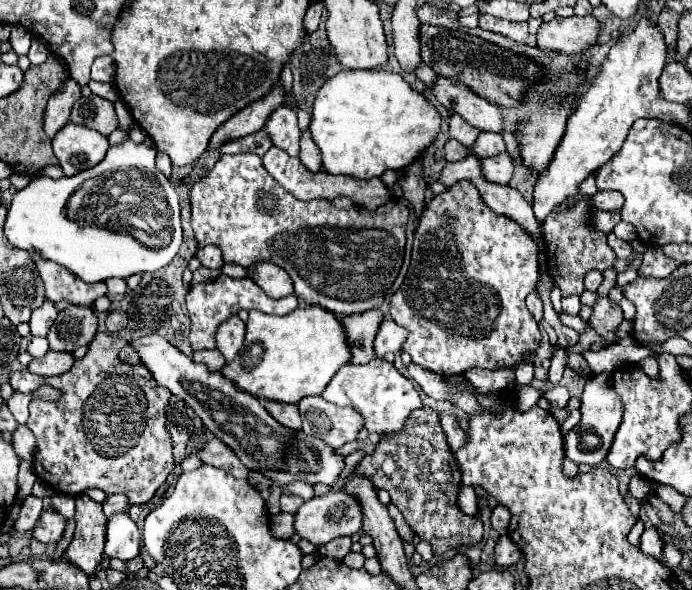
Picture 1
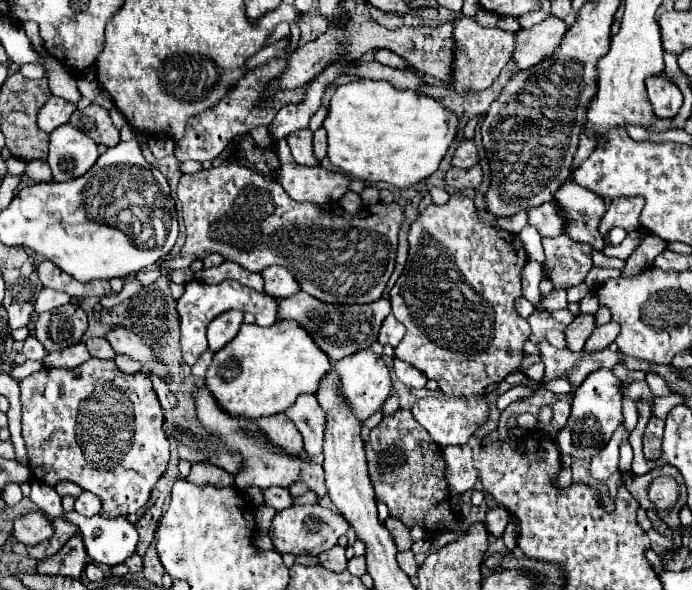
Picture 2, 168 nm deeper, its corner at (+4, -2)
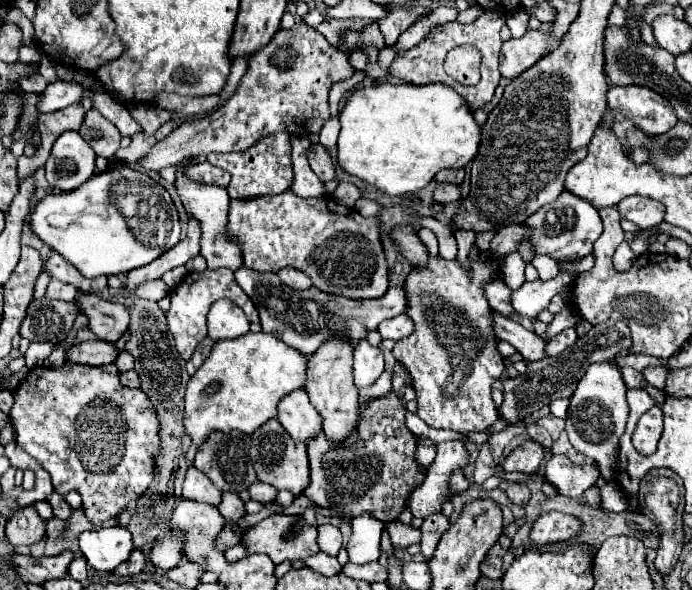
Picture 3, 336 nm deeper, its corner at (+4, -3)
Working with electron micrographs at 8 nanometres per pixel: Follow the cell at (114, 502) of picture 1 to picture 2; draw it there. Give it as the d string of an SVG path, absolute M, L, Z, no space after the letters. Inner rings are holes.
M82 492L78 498L76 498L76 502L74 502L74 510L78 512L78 514L84 514L86 518L92 518L94 514L98 514L100 512L100 498L98 496L94 496L94 494L90 494L90 492Z

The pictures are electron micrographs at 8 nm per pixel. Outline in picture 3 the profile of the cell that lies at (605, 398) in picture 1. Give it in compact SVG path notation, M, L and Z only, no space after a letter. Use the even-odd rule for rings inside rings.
M594 363L586 375L580 379L576 393L570 397L568 417L566 417L566 433L574 449L590 459L594 459L600 467L606 469L606 475L614 475L620 437L626 429L628 419L628 403L626 403L626 385L622 381L620 369L610 363Z

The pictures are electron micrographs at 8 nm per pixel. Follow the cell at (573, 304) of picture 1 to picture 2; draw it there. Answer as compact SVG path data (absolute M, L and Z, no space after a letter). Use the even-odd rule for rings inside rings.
M552 288L552 292L540 296L540 302L538 302L536 310L538 312L554 312L554 310L562 310L566 306L568 306L568 302L566 302L566 290Z

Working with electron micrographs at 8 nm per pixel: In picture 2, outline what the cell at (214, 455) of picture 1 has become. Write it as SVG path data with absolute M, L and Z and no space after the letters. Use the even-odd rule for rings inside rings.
M198 462L192 464L190 474L186 476L188 482L194 482L196 486L206 486L206 484L214 484L216 488L224 488L224 486L232 486L234 478L230 474L224 474L224 470L212 466L210 462Z

